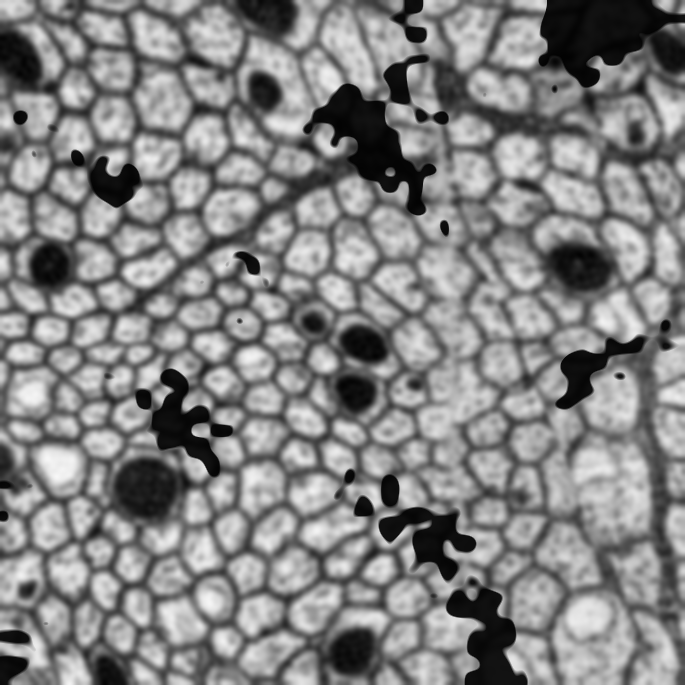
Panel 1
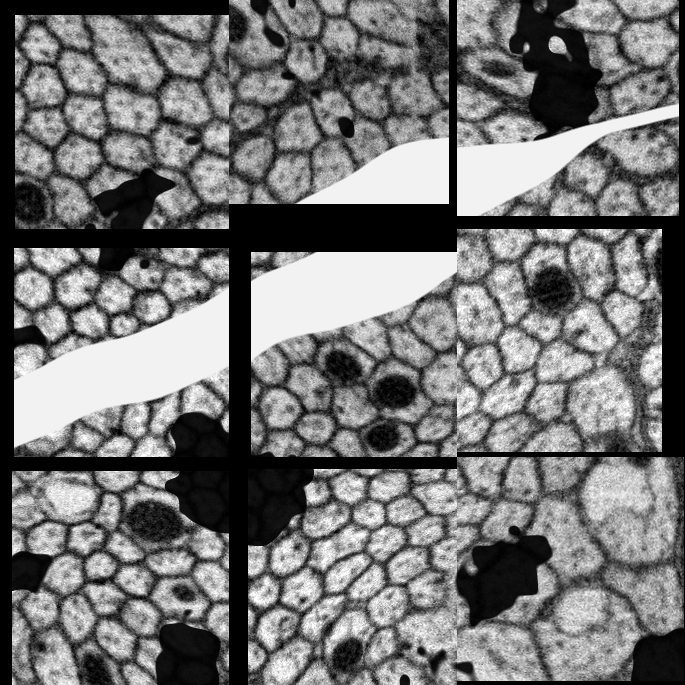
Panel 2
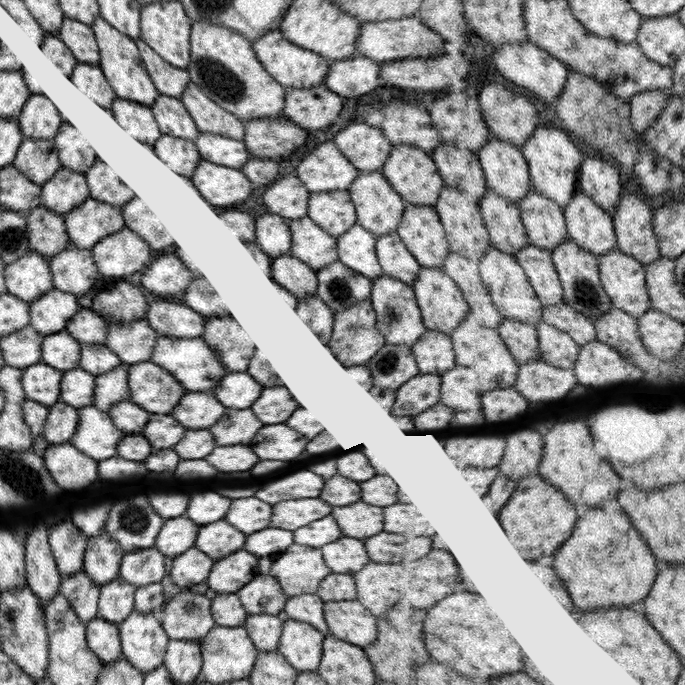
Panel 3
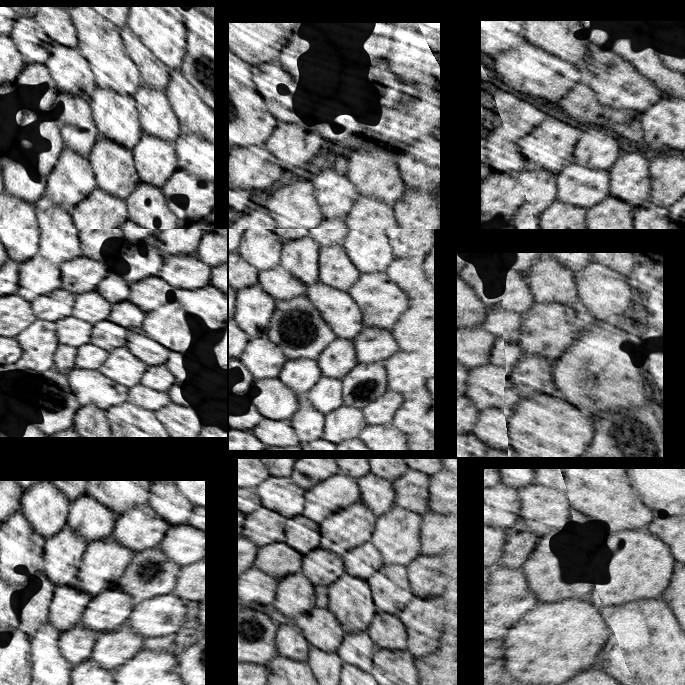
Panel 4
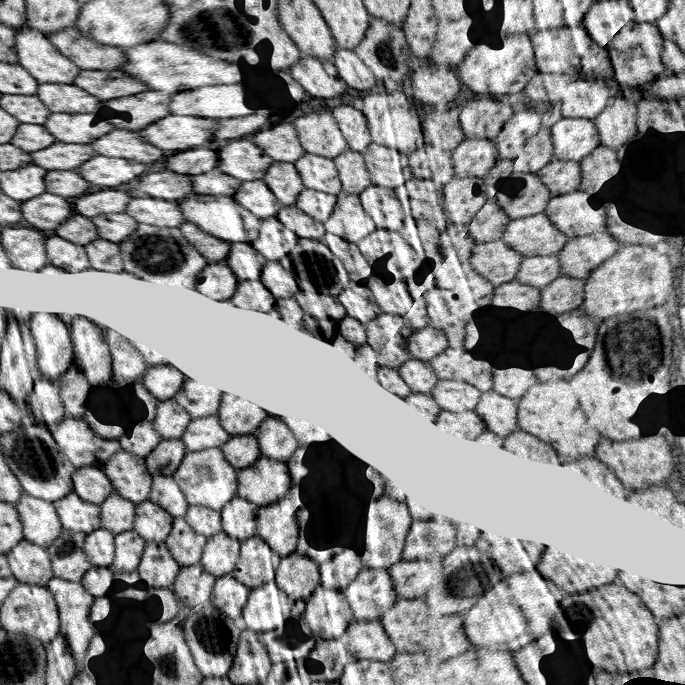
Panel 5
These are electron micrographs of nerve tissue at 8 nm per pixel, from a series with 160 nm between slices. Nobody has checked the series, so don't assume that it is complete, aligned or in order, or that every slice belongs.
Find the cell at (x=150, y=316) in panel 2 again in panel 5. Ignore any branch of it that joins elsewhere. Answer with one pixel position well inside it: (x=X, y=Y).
(x=114, y=226)

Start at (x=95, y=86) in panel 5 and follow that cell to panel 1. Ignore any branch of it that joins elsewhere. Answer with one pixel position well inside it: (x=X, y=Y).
(x=205, y=137)

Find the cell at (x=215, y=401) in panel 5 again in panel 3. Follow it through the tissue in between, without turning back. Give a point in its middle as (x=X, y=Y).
(x=197, y=444)

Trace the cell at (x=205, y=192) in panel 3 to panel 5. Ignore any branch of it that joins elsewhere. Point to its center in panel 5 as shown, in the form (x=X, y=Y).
(x=177, y=134)

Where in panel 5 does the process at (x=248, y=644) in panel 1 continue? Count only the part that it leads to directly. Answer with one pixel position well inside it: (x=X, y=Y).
(x=266, y=608)

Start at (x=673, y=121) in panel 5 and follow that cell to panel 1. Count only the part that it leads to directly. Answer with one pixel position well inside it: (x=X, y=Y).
(x=667, y=190)

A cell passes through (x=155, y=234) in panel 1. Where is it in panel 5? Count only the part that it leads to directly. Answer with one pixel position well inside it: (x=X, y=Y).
(x=66, y=155)

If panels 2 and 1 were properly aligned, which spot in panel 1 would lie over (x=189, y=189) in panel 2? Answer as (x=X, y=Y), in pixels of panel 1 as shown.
(x=201, y=218)

